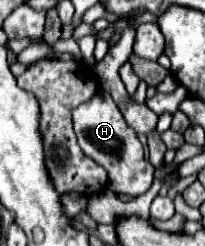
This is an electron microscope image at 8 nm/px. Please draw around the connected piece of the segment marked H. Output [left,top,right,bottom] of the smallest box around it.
[71,88,155,196]

